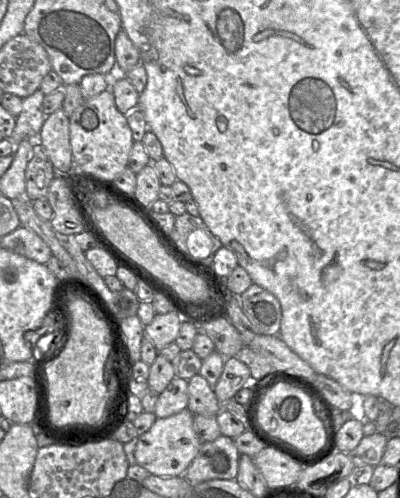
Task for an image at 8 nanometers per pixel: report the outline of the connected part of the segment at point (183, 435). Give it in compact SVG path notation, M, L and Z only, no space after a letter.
M187 408L165 418L157 418L151 428L138 437L135 448L136 463L151 475L183 476L197 456L201 444L194 429L194 414Z

